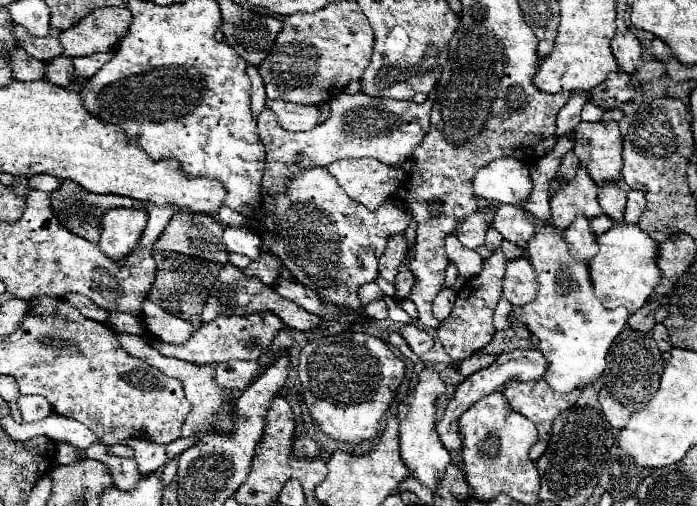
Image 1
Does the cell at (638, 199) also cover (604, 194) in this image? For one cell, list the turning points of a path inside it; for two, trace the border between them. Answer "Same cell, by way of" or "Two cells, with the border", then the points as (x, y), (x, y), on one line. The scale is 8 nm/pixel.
Two cells, with the border (624, 222), (627, 202), (626, 189)

